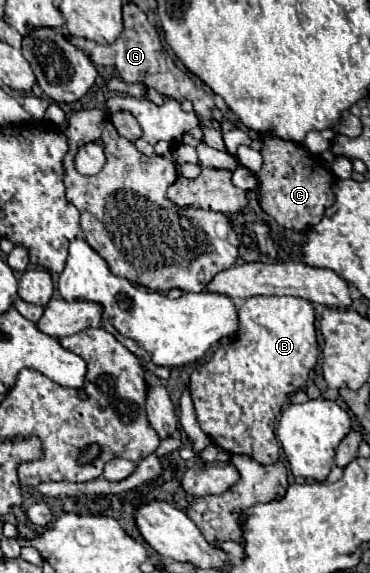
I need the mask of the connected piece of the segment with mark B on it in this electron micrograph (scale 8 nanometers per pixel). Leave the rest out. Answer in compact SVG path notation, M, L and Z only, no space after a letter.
M252 296L238 310L238 338L222 342L208 362L198 366L190 376L190 390L196 420L216 446L230 454L248 454L260 464L274 464L280 456L274 424L290 392L306 386L310 370L318 360L318 342L314 326L314 308L308 300L296 296Z

